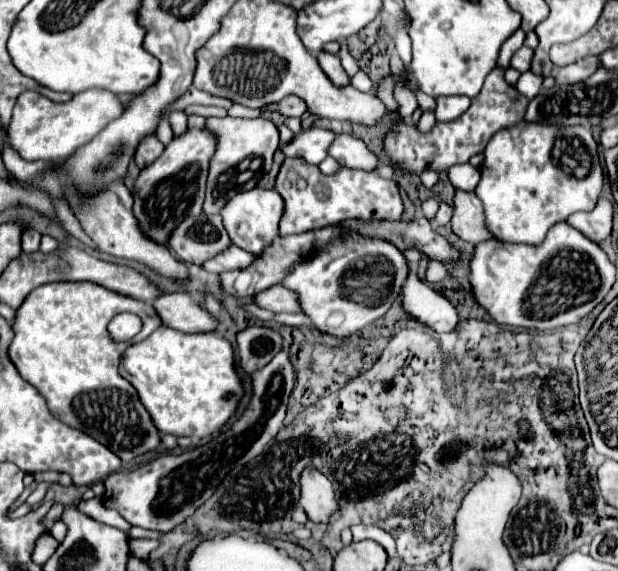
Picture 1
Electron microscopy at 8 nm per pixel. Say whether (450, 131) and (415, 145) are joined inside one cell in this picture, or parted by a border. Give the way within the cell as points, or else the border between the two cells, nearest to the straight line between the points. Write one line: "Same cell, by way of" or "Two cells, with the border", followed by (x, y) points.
Same cell, by way of (432, 137)

